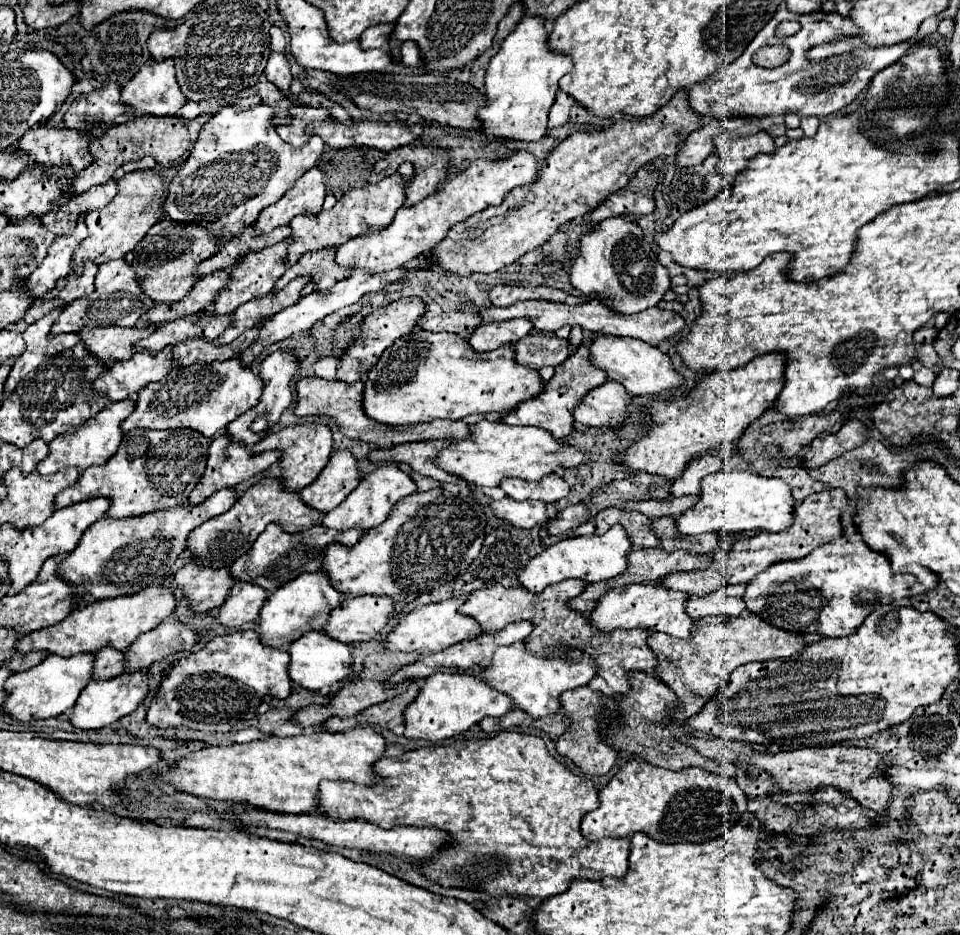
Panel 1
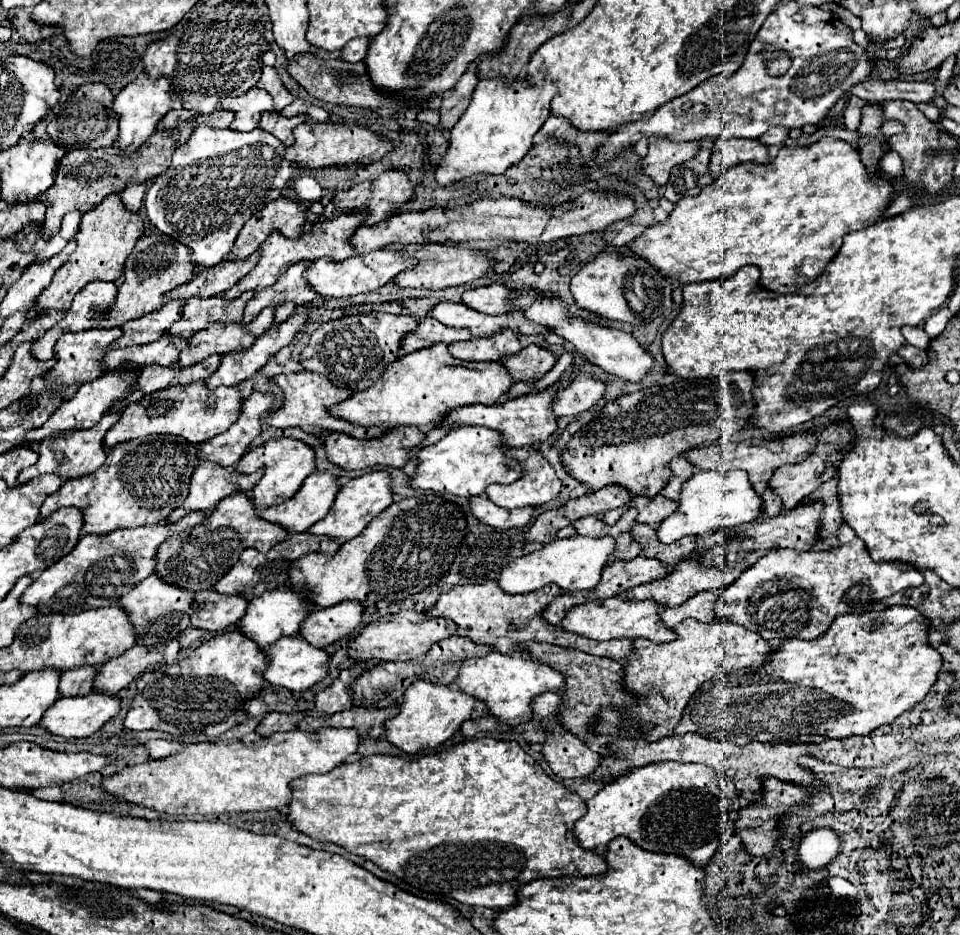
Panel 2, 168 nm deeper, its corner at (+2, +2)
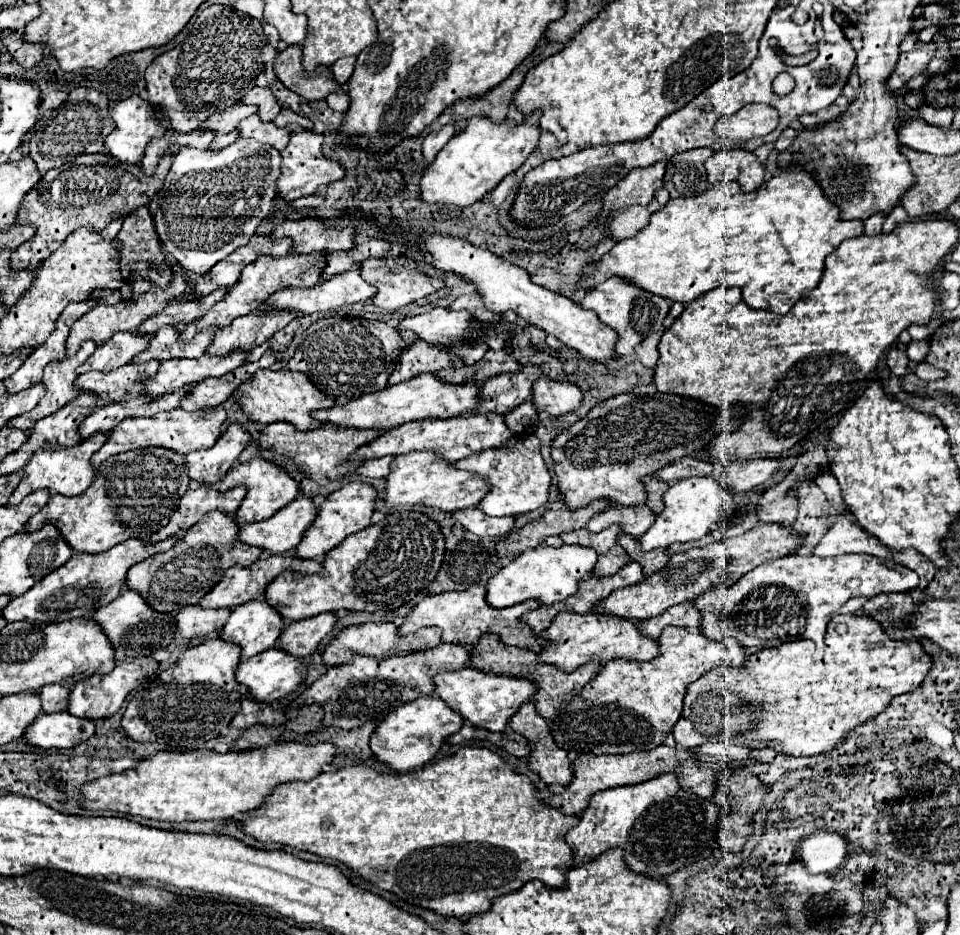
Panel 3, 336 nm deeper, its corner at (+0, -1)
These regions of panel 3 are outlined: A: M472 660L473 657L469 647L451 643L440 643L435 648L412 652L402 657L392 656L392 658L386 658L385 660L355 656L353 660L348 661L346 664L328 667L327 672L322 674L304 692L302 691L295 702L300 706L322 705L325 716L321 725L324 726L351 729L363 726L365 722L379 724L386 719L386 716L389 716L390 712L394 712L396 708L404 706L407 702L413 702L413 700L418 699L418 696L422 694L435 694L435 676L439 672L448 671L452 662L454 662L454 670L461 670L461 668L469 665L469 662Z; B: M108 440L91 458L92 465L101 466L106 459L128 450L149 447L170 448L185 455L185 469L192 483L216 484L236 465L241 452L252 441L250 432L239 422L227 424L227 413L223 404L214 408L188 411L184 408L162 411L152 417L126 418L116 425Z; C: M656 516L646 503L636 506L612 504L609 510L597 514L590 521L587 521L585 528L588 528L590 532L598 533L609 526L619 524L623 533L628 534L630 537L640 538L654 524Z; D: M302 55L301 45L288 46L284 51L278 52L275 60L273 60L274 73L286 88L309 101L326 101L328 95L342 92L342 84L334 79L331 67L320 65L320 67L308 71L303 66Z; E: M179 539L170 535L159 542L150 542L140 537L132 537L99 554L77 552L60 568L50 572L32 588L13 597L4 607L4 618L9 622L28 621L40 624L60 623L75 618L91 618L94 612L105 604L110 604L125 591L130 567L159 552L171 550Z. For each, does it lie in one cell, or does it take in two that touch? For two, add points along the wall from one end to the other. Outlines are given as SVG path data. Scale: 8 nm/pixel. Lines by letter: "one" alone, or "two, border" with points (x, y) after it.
A: one
B: two, border (226, 423), (222, 433), (212, 445), (184, 454)
C: one
D: one
E: one

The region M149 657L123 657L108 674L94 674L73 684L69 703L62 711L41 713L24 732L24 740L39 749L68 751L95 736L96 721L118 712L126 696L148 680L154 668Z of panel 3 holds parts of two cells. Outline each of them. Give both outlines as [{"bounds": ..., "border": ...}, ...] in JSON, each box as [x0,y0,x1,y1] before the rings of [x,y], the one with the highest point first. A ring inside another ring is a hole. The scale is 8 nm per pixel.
[{"bounds":[66,657,154,721],"border":[[[123,657],[117,661],[114,670],[108,674],[94,674],[85,680],[76,682],[71,687],[69,703],[66,706],[69,714],[95,721],[116,714],[127,698],[126,696],[148,680],[150,674],[153,674],[154,668],[150,662],[152,660],[149,657]]]},{"bounds":[24,709,96,751],"border":[[[68,709],[41,713],[24,732],[24,740],[39,749],[68,751],[95,736],[96,721],[69,714]]]}]

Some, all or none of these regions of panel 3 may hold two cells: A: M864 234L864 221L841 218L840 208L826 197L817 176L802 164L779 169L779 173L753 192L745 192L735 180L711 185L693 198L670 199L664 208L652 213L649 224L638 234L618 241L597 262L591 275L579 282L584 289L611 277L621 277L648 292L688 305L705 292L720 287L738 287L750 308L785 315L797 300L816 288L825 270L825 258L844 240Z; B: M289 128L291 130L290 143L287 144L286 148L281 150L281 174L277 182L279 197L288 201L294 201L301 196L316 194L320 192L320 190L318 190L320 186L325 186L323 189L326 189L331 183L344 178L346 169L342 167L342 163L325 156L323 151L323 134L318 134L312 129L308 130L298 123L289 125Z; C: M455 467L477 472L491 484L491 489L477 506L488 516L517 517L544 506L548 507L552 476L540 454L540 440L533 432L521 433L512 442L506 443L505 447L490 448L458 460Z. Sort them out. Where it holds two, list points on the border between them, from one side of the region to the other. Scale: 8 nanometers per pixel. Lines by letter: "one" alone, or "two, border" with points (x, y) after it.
A: one
B: one
C: one

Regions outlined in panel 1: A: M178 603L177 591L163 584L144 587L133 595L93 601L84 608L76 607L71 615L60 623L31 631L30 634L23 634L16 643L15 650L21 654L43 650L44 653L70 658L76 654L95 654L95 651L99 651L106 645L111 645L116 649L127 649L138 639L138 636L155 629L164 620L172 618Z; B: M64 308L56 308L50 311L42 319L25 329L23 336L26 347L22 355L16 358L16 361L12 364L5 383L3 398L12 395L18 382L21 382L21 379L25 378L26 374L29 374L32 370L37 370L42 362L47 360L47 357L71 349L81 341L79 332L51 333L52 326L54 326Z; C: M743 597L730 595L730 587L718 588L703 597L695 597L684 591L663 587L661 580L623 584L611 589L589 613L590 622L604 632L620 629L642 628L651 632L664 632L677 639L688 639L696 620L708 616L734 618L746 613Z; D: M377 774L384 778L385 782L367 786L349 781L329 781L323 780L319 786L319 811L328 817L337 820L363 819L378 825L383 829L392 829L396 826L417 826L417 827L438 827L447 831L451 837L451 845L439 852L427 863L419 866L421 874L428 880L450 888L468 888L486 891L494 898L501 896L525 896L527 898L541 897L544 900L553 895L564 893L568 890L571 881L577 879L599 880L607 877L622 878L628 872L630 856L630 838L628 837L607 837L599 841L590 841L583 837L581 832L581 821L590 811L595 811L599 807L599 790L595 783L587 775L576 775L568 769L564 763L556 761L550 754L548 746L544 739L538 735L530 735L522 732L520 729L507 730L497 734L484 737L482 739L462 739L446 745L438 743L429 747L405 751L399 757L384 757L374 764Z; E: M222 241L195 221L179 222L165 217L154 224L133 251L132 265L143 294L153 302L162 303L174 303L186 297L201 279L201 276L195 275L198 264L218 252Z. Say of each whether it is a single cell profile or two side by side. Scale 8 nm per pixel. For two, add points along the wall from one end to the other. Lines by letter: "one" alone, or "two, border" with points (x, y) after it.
A: one
B: one
C: two, border (691, 596), (687, 600), (685, 611), (694, 622)
D: one
E: one

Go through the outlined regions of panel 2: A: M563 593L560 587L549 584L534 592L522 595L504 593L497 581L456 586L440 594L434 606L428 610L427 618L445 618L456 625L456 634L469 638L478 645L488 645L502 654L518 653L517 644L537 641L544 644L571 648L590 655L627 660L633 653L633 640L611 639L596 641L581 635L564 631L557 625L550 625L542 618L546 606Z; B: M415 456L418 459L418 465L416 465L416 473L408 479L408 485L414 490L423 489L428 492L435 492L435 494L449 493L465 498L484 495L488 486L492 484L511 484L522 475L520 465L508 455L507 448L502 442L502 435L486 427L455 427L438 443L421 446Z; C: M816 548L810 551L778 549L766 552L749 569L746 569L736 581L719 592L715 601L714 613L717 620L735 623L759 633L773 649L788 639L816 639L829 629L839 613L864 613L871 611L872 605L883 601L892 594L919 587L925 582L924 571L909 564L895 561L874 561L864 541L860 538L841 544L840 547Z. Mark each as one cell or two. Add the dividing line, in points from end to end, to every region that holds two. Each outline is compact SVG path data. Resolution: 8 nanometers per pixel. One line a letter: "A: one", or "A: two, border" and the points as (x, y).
A: one
B: one
C: one

